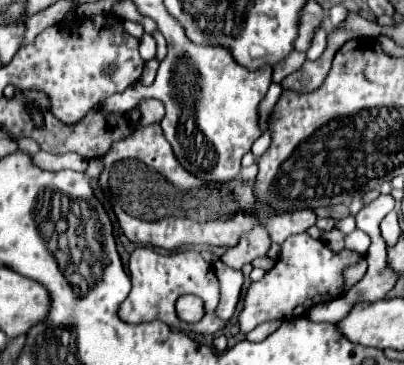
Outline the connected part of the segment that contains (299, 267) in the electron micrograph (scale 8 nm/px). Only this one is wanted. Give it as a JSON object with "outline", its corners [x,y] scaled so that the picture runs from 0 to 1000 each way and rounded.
{"outline":[[[760,638],[720,644],[691,688],[681,732],[656,759],[611,786],[601,819],[601,852],[592,858],[597,912],[616,912],[641,885],[666,874],[725,874],[745,868],[785,830],[834,819],[849,797],[849,737],[884,721],[894,699],[874,688],[824,693],[795,655],[775,655]]]}

